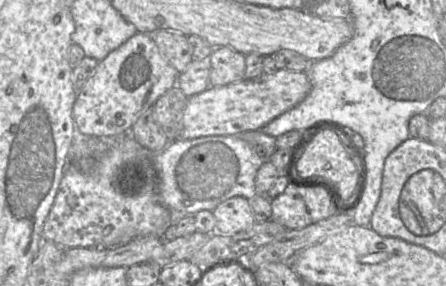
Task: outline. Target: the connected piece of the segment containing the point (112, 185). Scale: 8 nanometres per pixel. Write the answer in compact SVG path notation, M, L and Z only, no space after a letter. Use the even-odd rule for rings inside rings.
M131 130L128 133L118 135L117 137L99 137L99 138L114 138L113 146L103 153L96 154L88 158L81 158L75 162L70 160L64 171L58 191L49 212L49 215L44 223L42 230L43 240L50 240L63 248L88 247L88 248L113 248L119 245L126 244L133 239L145 236L154 236L163 238L166 230L172 225L170 211L165 207L158 191L158 176L155 165L153 163L153 152L141 146L132 136Z

